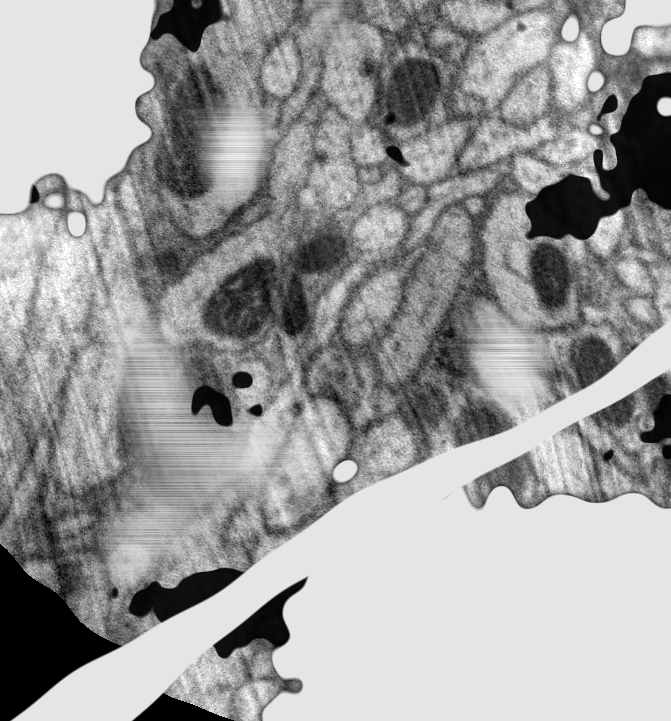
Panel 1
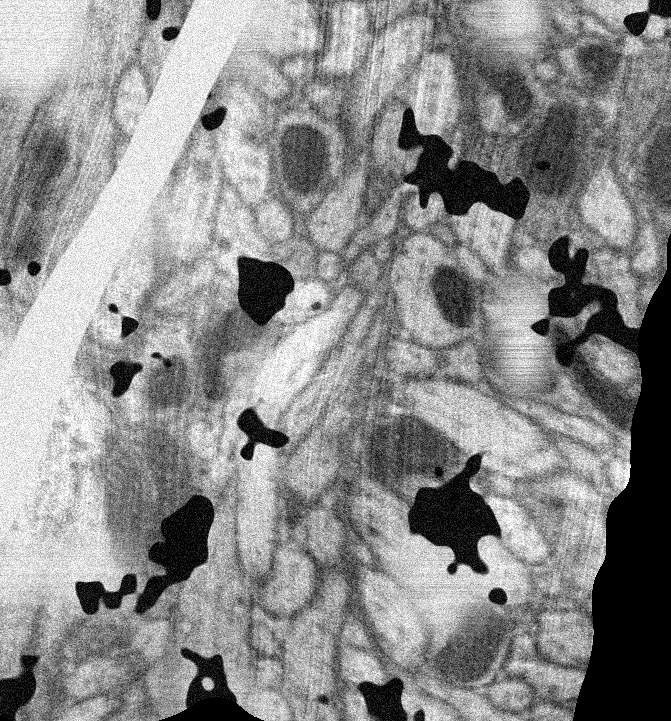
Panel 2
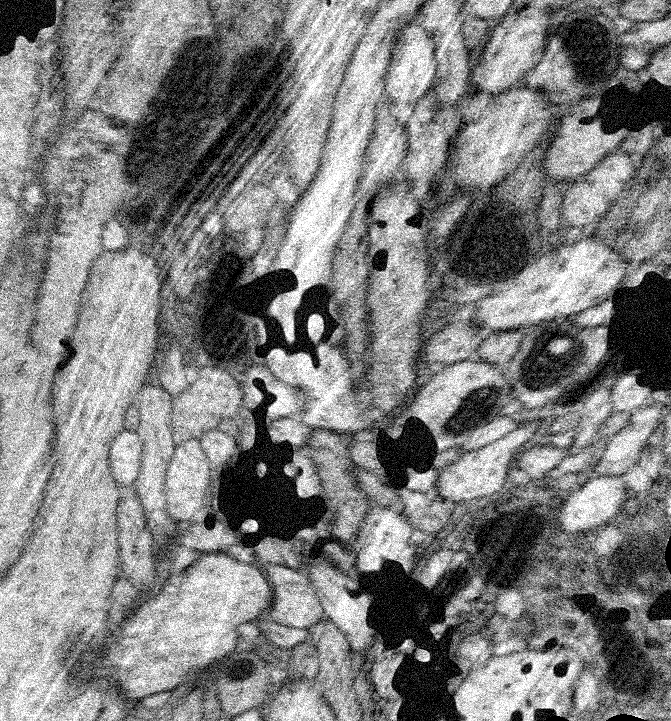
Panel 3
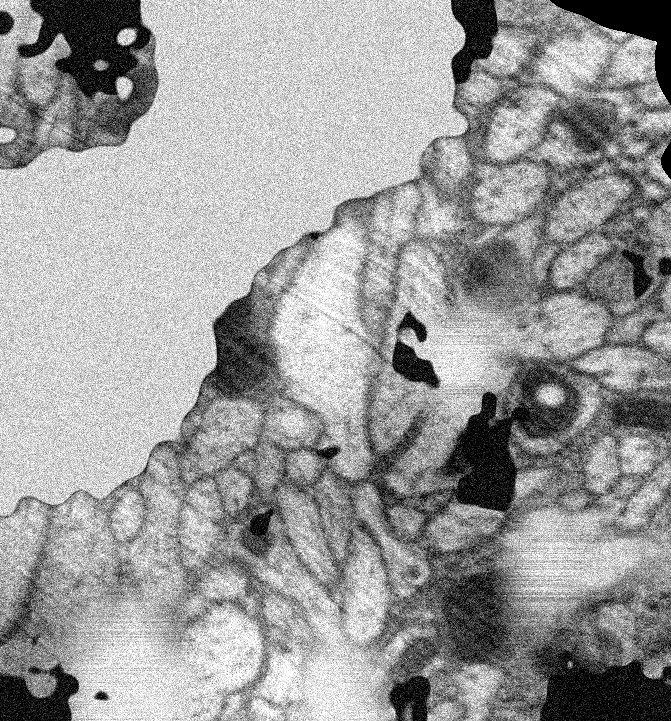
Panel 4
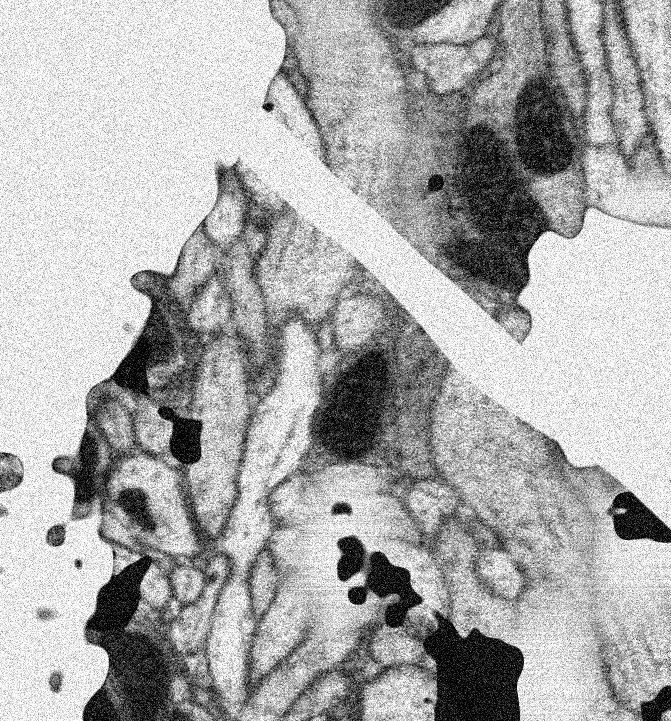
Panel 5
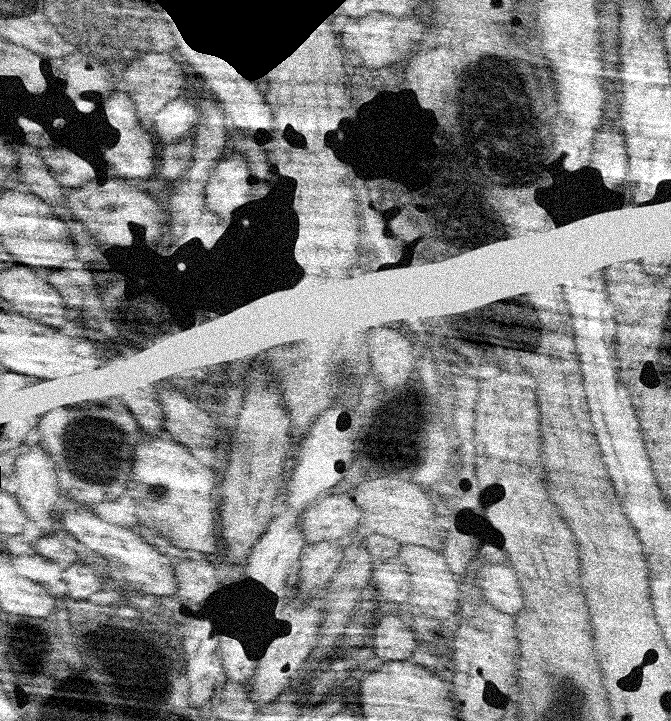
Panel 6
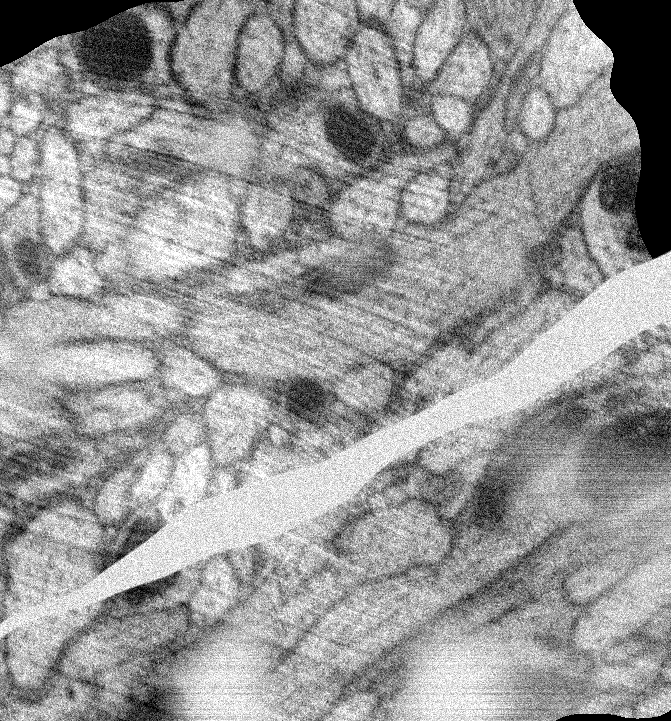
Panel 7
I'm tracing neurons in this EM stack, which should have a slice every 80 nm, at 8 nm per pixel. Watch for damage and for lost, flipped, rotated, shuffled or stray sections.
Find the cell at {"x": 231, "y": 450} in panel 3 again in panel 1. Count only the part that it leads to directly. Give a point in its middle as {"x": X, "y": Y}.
{"x": 368, "y": 143}

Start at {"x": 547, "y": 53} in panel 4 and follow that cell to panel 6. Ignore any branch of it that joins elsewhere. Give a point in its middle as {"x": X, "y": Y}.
{"x": 84, "y": 84}

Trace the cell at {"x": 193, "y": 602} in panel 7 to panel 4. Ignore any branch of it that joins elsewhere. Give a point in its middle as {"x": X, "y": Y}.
{"x": 127, "y": 518}

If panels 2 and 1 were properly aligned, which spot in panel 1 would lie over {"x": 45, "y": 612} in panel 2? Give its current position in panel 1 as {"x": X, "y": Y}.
{"x": 30, "y": 484}

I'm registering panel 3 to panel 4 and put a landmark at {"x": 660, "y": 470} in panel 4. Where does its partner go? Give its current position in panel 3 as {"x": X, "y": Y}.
{"x": 654, "y": 410}

